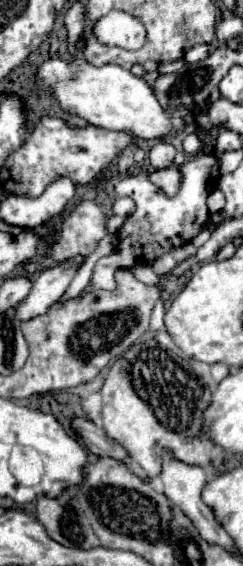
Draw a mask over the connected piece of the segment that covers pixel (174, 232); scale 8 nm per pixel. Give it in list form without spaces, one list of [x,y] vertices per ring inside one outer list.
[[[214,152],[196,154],[196,158],[184,164],[184,184],[174,198],[166,198],[162,190],[158,190],[158,186],[154,186],[146,178],[144,172],[136,176],[126,176],[124,180],[120,180],[114,190],[116,198],[132,198],[136,202],[136,210],[120,226],[114,250],[96,262],[92,280],[80,292],[80,296],[86,296],[88,292],[94,292],[94,290],[114,290],[116,288],[114,274],[118,270],[124,270],[124,268],[132,270],[138,264],[152,264],[156,258],[164,256],[166,252],[172,252],[192,242],[210,218],[210,212],[206,208],[206,198],[218,186],[218,180],[220,180],[220,160]]]

